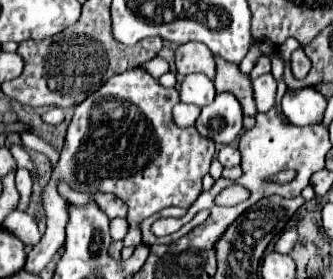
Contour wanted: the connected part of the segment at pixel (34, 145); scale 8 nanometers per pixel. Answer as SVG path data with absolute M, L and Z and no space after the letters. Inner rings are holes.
M24 132L24 134L22 134L22 144L24 144L24 148L28 148L28 150L42 152L46 158L50 158L52 168L56 168L58 158L60 158L60 152L58 152L56 148L52 148L52 144L48 144L46 140L42 140L40 136L30 134L30 132Z

